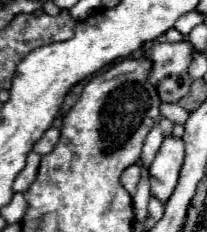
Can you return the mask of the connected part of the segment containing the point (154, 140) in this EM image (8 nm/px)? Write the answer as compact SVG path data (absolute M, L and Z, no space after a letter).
M154 126L152 132L150 132L148 138L146 138L146 144L144 144L144 150L142 150L142 162L150 164L150 162L154 160L156 152L158 152L158 148L160 148L160 144L162 144L162 140L164 140L164 134L162 134L160 126Z

